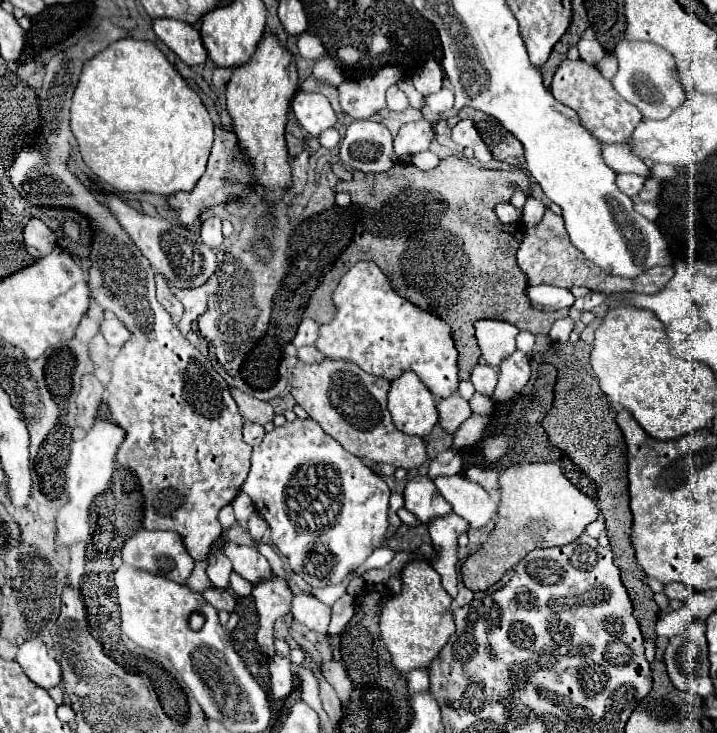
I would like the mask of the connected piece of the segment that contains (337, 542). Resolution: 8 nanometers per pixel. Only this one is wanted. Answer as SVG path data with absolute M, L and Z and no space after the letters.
M296 418L294 422L266 432L262 444L252 450L252 466L242 484L242 492L252 498L256 510L270 526L272 542L288 558L290 568L304 580L342 584L374 548L384 544L384 532L388 528L388 484L360 458L344 450L340 442L330 438L312 418Z

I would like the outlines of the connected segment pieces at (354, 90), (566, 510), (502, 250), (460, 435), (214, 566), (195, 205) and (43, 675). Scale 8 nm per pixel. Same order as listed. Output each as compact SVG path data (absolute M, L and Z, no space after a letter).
M386 66L378 74L360 80L346 79L340 86L340 106L354 120L368 120L386 108L384 94L388 86L396 84L402 76L400 68Z
M516 464L506 468L500 474L500 506L498 506L498 524L496 530L490 532L488 540L482 544L478 552L474 552L464 564L462 564L462 582L472 592L486 592L492 588L506 570L514 568L530 550L534 548L548 548L548 546L564 546L574 542L588 524L592 524L598 518L598 506L592 498L584 496L574 484L566 480L558 464Z
M458 156L440 160L440 164L428 172L422 172L416 166L404 164L404 162L394 164L392 170L384 174L364 174L356 170L350 182L340 180L336 186L336 192L348 192L352 196L352 206L358 212L354 236L346 248L346 254L340 254L340 258L334 262L332 270L326 274L322 284L312 292L302 318L312 318L318 324L330 322L334 314L332 292L336 290L340 278L358 260L372 260L388 276L396 294L400 294L414 306L436 314L438 318L450 324L456 350L460 352L458 354L460 380L470 378L470 372L478 364L478 358L480 358L480 350L476 346L476 338L472 330L476 320L498 318L498 320L512 322L520 330L530 330L532 334L548 334L552 324L558 318L568 316L568 310L538 312L530 306L524 294L526 278L520 274L520 268L516 266L516 250L522 240L522 228L502 226L502 222L498 220L494 212L496 204L510 202L516 188L522 188L524 194L532 194L530 176L524 170L520 168L518 170L484 170L484 168L474 166L466 158L458 158Z
M472 414L466 422L462 422L462 426L458 428L458 432L454 434L452 448L460 450L460 448L476 444L482 438L484 428L486 428L488 422L490 422L490 416L476 416L476 414Z
M218 552L212 554L210 566L208 566L208 578L210 578L212 586L218 588L218 590L228 590L230 574L232 574L230 560L224 554L218 554Z
M215 126L212 154L210 154L206 172L196 182L192 192L170 194L170 196L166 196L166 204L168 204L168 208L172 208L178 214L180 224L192 226L204 212L208 212L210 208L214 208L218 204L244 202L246 196L258 188L258 180L254 178L252 170L254 170L254 166L246 158L244 150L240 150L235 133L232 130L227 131L222 127Z
M26 640L16 654L16 662L22 666L26 676L40 688L52 688L62 682L60 664L50 658L48 648L40 640Z

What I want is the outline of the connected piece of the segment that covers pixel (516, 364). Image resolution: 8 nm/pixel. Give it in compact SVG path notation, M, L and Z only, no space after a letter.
M516 350L514 354L510 354L500 364L500 380L498 380L496 400L494 402L512 400L516 394L520 394L520 390L524 388L528 378L530 378L528 356L524 352L520 352L520 350Z

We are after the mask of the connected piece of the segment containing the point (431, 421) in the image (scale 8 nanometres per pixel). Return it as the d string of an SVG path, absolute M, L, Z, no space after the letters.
M404 372L390 384L388 410L394 426L408 436L426 438L438 420L434 396L412 372Z

